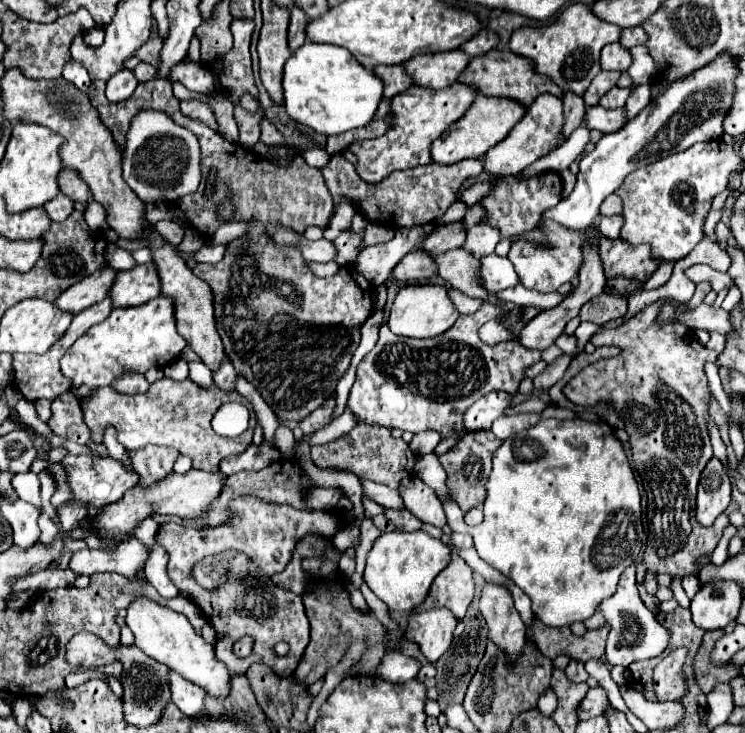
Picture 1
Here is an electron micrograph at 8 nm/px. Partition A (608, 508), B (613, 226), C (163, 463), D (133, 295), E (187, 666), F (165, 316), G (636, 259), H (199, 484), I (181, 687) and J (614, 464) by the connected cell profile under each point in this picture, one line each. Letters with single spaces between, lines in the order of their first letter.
A J
B
C
D
E
F
G
H
I

